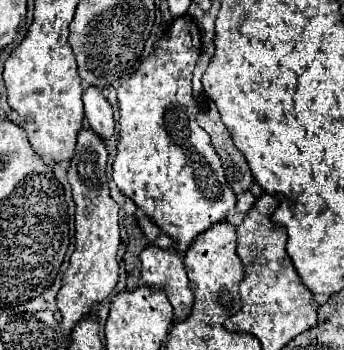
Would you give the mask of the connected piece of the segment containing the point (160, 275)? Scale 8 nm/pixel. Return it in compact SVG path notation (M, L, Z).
M148 246L140 252L142 262L142 280L166 292L170 304L174 306L174 320L184 320L190 314L194 294L188 286L186 270L182 256L176 250L162 250L156 246Z

